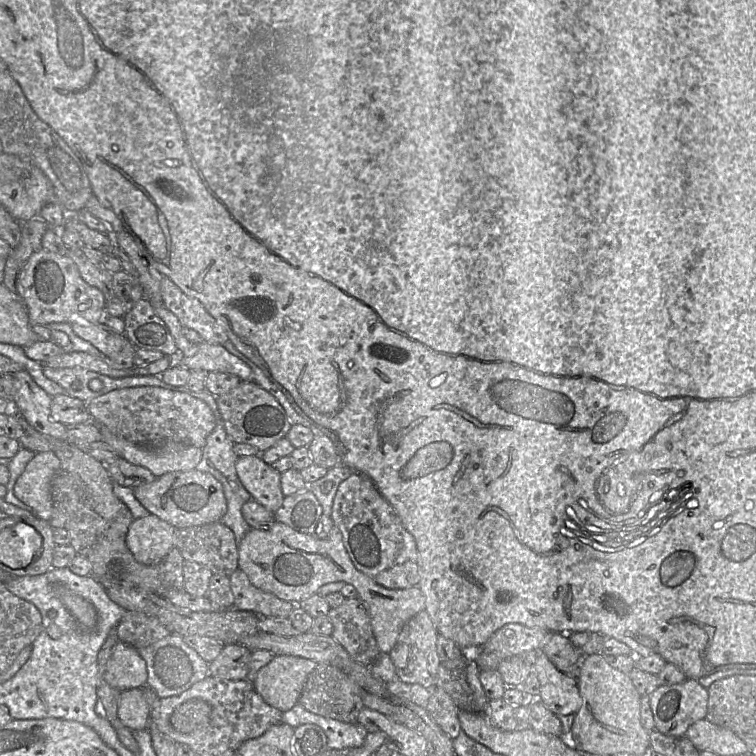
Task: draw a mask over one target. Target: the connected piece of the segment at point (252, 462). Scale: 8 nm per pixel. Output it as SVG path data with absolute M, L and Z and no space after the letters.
M258 455L238 457L235 463L238 478L252 498L273 514L282 506L280 472L271 468Z

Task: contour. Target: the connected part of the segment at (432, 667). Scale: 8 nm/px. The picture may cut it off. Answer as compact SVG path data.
M426 611L419 612L404 625L395 646L389 652L397 676L402 682L418 684L427 689L436 686L438 669L441 663L436 650L438 635Z

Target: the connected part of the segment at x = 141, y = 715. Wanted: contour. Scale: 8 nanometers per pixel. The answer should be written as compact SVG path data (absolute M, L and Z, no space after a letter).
M144 687L121 691L118 719L132 731L150 730L151 707L145 697Z

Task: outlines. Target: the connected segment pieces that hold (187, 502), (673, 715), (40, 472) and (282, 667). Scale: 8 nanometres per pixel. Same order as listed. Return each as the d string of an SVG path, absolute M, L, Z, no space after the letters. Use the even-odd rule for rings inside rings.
M193 469L168 472L153 482L134 490L136 499L150 514L173 525L176 529L191 528L218 522L227 511L223 486L212 474Z
M687 678L680 684L660 685L649 700L656 730L683 737L692 724L706 718L708 690Z
M53 452L36 453L14 486L15 496L46 521L52 516L52 480L59 469L60 460Z
M275 655L258 671L252 685L264 702L284 713L298 704L306 679L316 666L306 658Z

